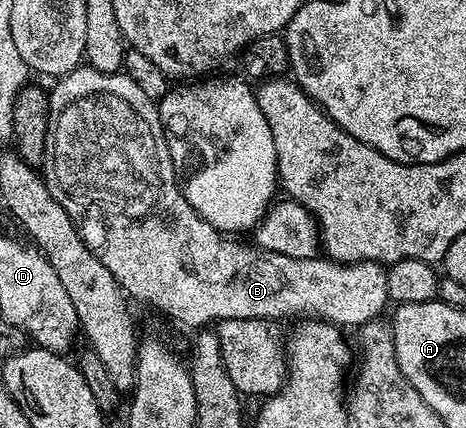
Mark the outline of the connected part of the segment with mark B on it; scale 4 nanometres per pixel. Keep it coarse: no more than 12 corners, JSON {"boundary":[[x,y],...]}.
{"boundary":[[82,64],[48,91],[43,177],[133,214],[133,295],[177,322],[360,328],[380,262],[223,236],[161,111]]}

